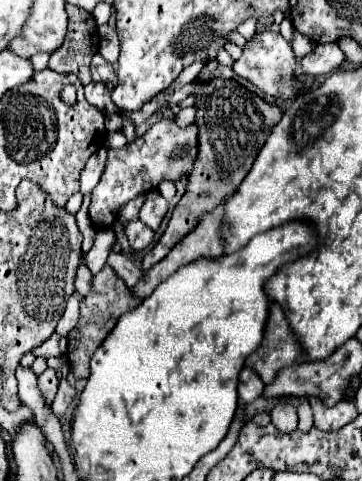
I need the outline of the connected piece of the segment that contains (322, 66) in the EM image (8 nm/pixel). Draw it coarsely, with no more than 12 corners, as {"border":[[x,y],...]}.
{"border":[[336,43],[316,45],[300,59],[316,77],[336,71],[344,53]]}

